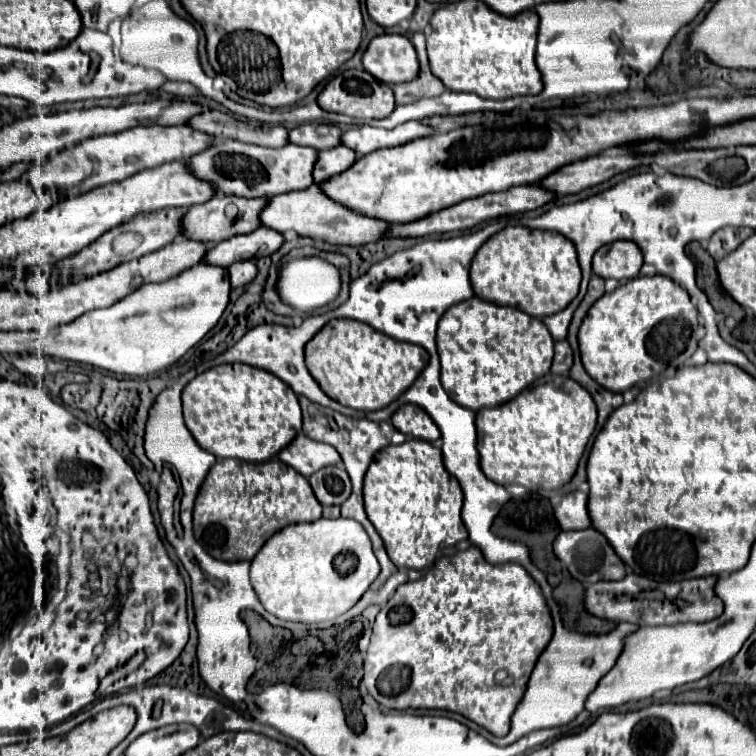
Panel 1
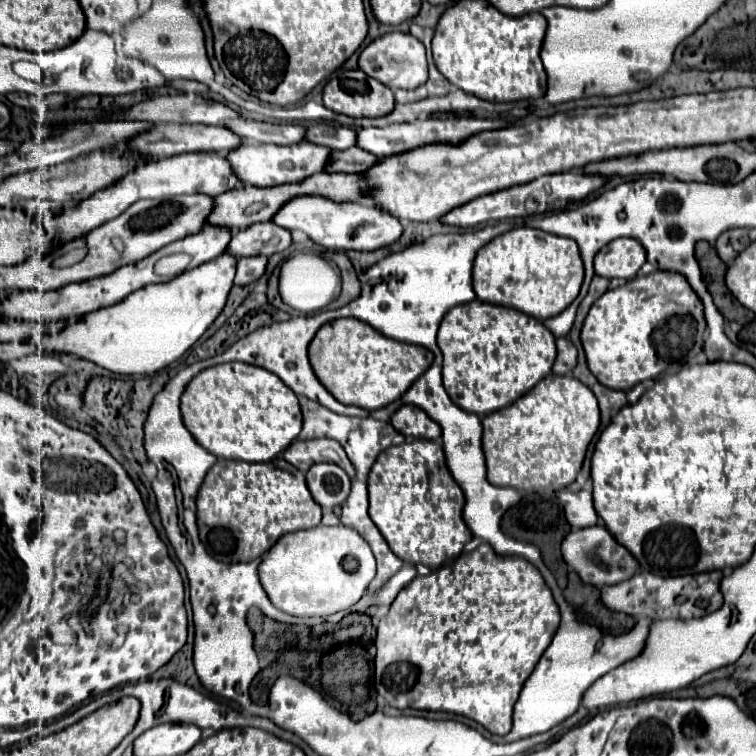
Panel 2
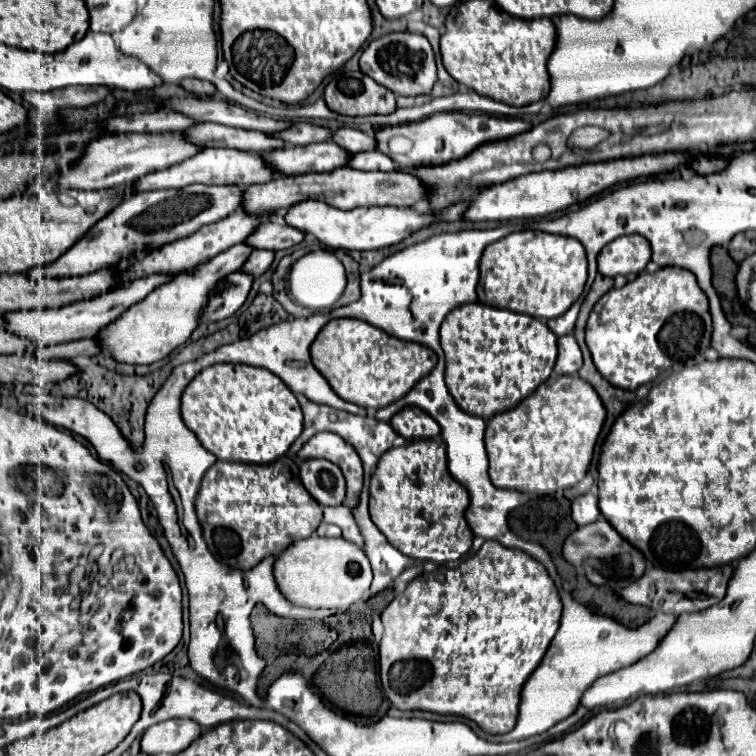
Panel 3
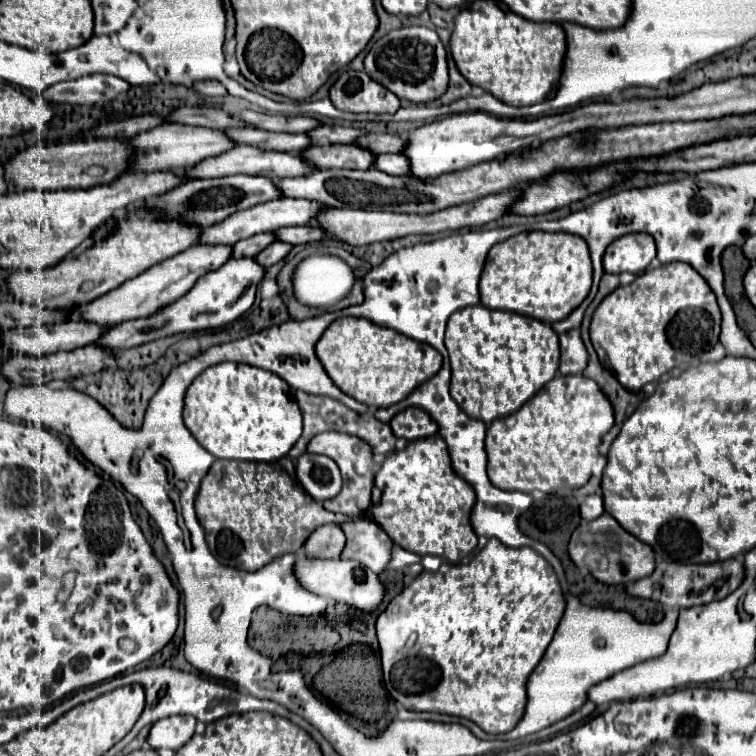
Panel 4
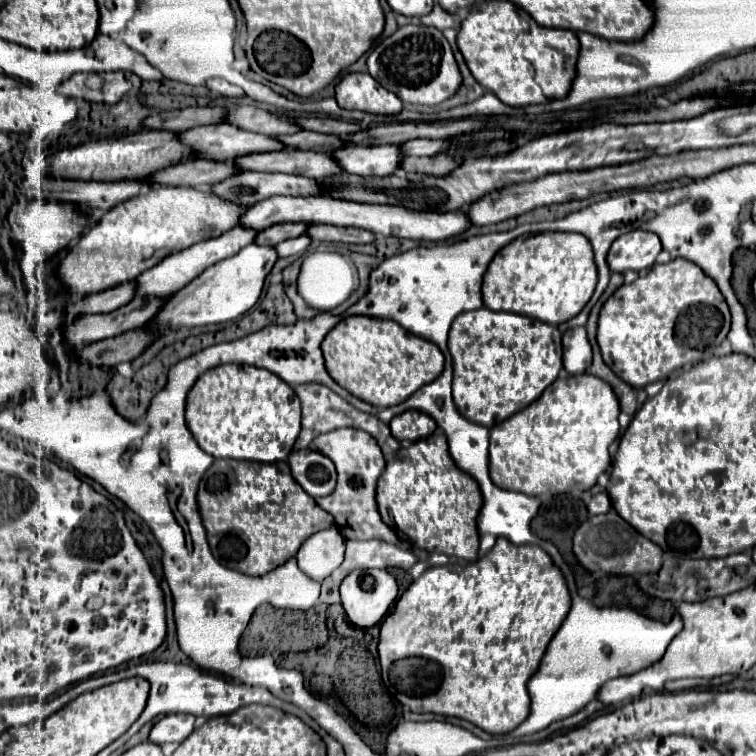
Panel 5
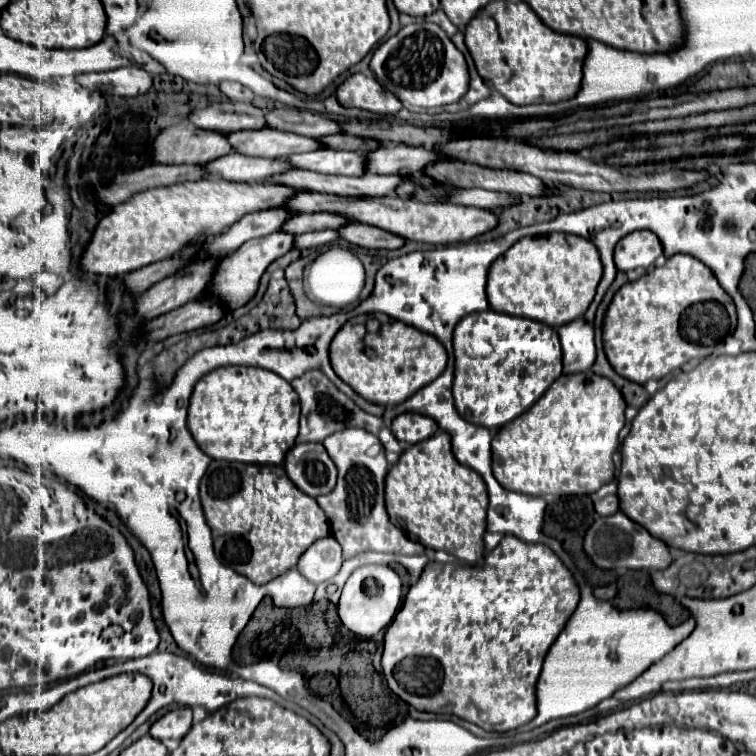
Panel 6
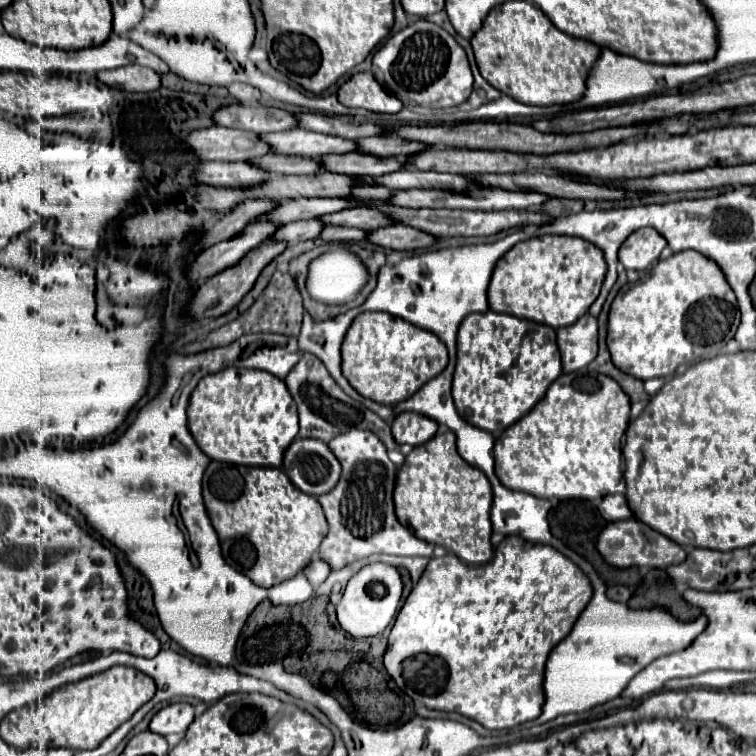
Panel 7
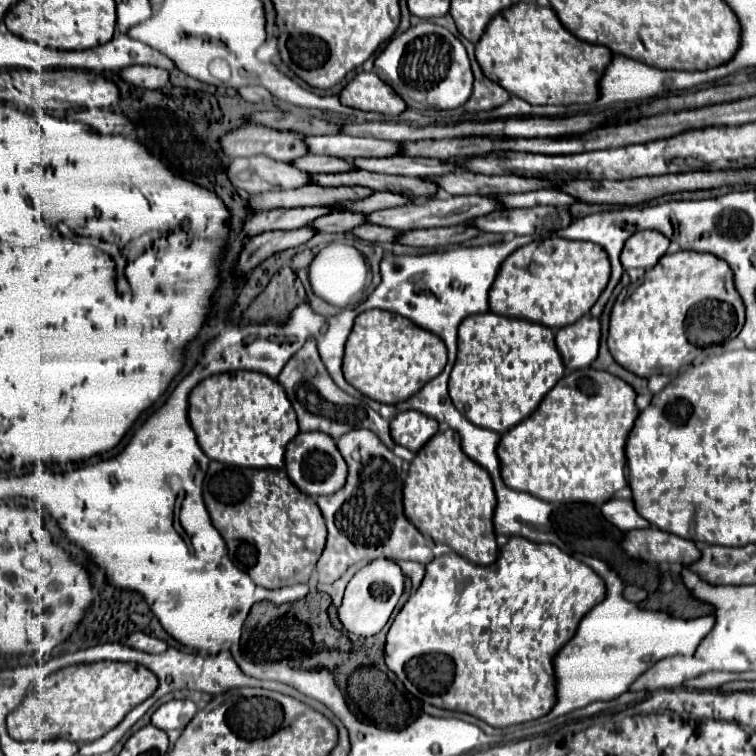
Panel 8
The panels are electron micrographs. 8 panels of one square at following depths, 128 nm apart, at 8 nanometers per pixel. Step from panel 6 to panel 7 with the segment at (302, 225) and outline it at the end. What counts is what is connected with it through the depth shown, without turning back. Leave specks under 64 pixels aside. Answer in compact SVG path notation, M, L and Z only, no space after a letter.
M352 208L352 210L342 210L336 214L328 214L322 216L324 224L334 226L354 226L354 228L362 228L366 232L372 232L376 228L386 228L396 224L396 220L388 220L388 216L384 216L384 212L378 210L370 210L370 208Z

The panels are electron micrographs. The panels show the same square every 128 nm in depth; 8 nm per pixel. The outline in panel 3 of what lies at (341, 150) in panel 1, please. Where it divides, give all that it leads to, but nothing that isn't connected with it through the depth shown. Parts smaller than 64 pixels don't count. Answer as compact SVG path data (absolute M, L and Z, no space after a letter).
M376 150L354 154L348 166L358 168L358 170L382 170L382 172L396 170L396 164L392 160L388 160L388 156L384 156L382 152L376 152Z

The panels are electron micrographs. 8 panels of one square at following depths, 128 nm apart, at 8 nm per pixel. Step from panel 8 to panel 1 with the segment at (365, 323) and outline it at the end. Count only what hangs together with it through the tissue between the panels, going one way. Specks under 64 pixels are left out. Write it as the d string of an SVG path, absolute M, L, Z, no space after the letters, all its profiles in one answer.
M330 320L306 344L306 368L320 388L342 406L380 410L402 396L420 376L430 356L422 346L398 342L358 320Z

